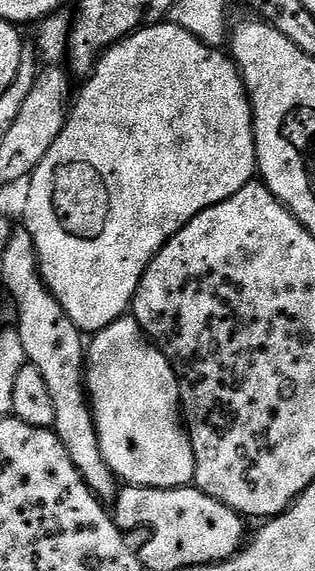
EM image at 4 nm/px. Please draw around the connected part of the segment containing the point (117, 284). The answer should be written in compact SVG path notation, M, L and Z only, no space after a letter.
M171 21L156 22L134 31L119 43L113 44L96 60L91 74L83 80L84 88L75 92L67 112L62 133L50 145L46 157L32 170L27 180L28 196L24 199L23 226L28 228L30 237L34 237L36 260L40 263L40 275L53 297L62 305L64 312L74 321L82 333L95 333L106 329L118 321L132 306L138 285L152 264L154 256L164 248L186 224L198 217L200 211L218 205L238 189L257 178L256 132L252 130L252 105L248 92L244 90L244 81L240 70L223 50L199 43L186 29Z

